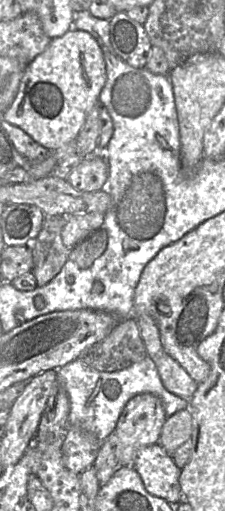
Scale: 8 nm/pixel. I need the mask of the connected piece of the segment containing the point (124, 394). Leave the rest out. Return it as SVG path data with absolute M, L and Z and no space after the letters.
M149 356L125 369L113 372L98 371L80 359L66 364L57 371L57 383L65 389L69 399L68 426L92 433L100 442L113 432L126 403L138 394L151 393L159 397L167 417L186 409L189 404L189 401L165 389L157 367Z

